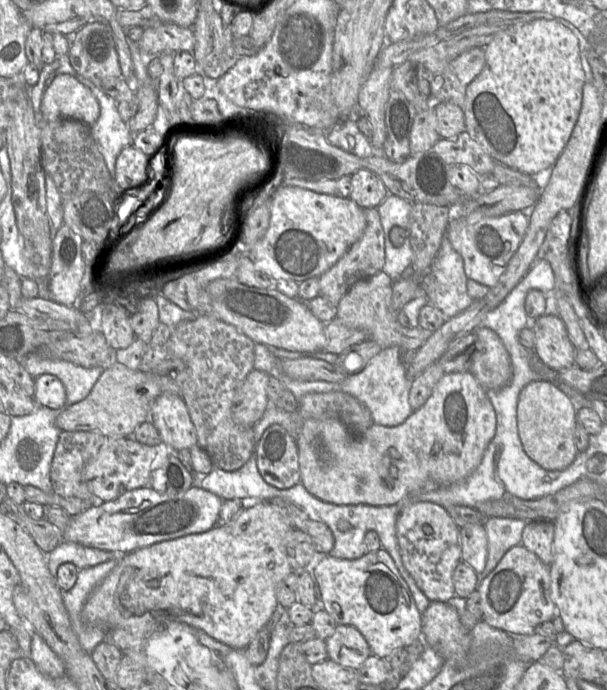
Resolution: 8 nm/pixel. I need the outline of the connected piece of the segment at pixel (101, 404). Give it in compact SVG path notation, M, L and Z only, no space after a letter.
M115 363L104 369L84 400L60 410L55 423L61 431L93 431L106 437L130 437L139 425L150 421L151 407L159 395L160 388L152 372L132 370Z

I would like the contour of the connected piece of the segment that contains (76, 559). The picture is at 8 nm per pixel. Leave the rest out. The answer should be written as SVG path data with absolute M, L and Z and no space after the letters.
M63 541L53 551L46 553L46 555L48 568L56 578L57 570L63 563L73 563L80 570L106 562L117 555L123 556L123 553L114 553L74 542Z

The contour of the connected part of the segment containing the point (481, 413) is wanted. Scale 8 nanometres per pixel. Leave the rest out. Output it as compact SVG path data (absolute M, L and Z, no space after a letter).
M469 372L444 374L431 396L400 425L373 424L363 434L353 434L339 419L304 422L296 439L301 480L316 498L335 505L387 506L402 503L410 494L458 483L480 464L496 433L496 414L486 390Z

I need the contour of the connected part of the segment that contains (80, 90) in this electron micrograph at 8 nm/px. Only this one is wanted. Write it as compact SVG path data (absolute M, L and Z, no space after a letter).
M62 74L45 89L40 111L46 121L70 118L91 126L100 115L100 106L89 88Z

